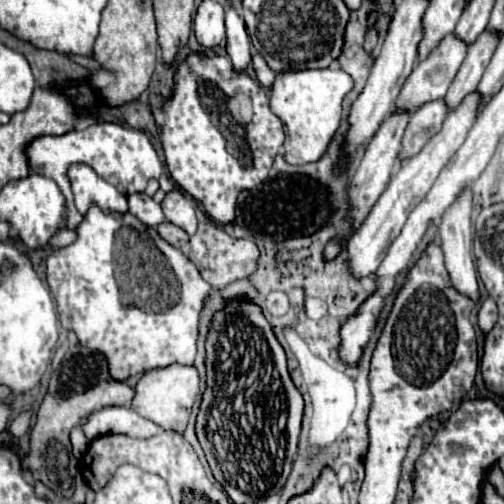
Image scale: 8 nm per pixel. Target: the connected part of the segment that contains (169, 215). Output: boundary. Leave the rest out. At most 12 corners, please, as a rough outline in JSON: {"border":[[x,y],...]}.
{"border":[[171,190],[161,202],[169,222],[195,234],[195,202],[181,190]]}

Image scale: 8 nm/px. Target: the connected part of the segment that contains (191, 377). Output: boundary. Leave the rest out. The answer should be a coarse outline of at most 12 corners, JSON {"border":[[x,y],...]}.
{"border":[[193,366],[145,372],[131,408],[183,432],[199,396]]}

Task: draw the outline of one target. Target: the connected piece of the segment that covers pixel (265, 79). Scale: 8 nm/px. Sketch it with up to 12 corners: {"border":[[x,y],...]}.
{"border":[[255,54],[253,68],[263,88],[271,88],[275,72]]}

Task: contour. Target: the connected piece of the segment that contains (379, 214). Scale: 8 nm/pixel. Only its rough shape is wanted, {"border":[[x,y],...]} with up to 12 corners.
{"border":[[467,94],[407,158],[349,240],[353,276],[379,268],[407,216],[465,142],[483,96]]}

